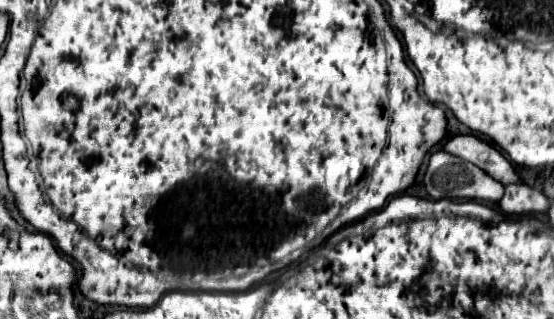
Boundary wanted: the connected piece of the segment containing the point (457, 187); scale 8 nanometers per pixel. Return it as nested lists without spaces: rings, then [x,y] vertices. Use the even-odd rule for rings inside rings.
[[[436,152],[430,156],[430,164],[428,164],[428,170],[424,174],[424,186],[426,186],[426,192],[432,196],[432,198],[464,198],[464,200],[472,200],[476,196],[484,196],[486,194],[486,202],[496,202],[502,198],[502,192],[504,192],[504,186],[494,180],[492,176],[488,176],[486,172],[482,172],[478,166],[458,158],[458,156],[452,156],[450,152]]]

